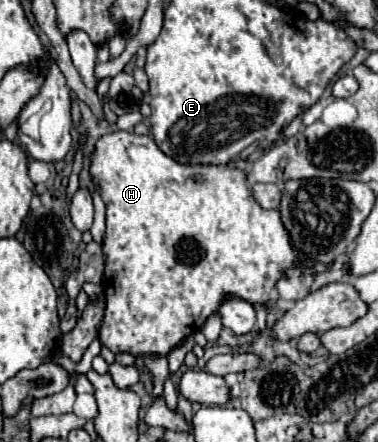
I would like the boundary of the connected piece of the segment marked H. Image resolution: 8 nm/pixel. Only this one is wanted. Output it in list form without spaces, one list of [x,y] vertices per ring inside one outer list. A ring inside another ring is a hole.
[[[118,129],[118,131],[112,131],[112,133],[98,139],[96,151],[92,155],[90,173],[94,177],[94,183],[100,187],[100,195],[106,203],[106,213],[108,213],[106,235],[102,241],[102,253],[106,259],[106,271],[104,271],[104,281],[102,281],[102,287],[106,293],[106,311],[104,311],[104,321],[100,325],[100,337],[98,339],[112,353],[124,353],[126,351],[134,357],[138,357],[138,355],[144,357],[146,367],[154,375],[154,395],[162,395],[162,385],[164,385],[164,379],[168,377],[168,353],[174,347],[182,345],[186,341],[186,337],[190,337],[190,333],[200,331],[202,325],[206,323],[206,319],[214,313],[218,313],[220,305],[226,299],[238,297],[238,299],[244,299],[252,305],[258,303],[262,307],[268,307],[268,303],[274,297],[276,283],[280,281],[282,273],[286,273],[292,267],[300,267],[300,269],[314,267],[314,261],[308,257],[308,253],[304,253],[292,245],[290,231],[282,225],[280,211],[278,209],[262,209],[252,195],[252,187],[248,185],[246,171],[242,171],[234,165],[182,165],[182,163],[170,159],[168,155],[164,155],[150,135],[136,135],[132,131],[120,131]]]

